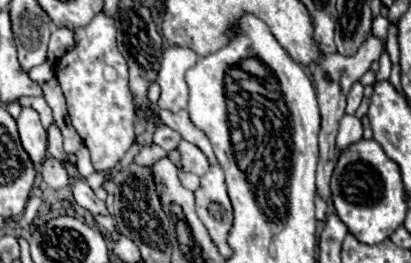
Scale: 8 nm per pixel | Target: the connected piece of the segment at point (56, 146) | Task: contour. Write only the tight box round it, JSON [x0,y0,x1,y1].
[48,122,66,160]

